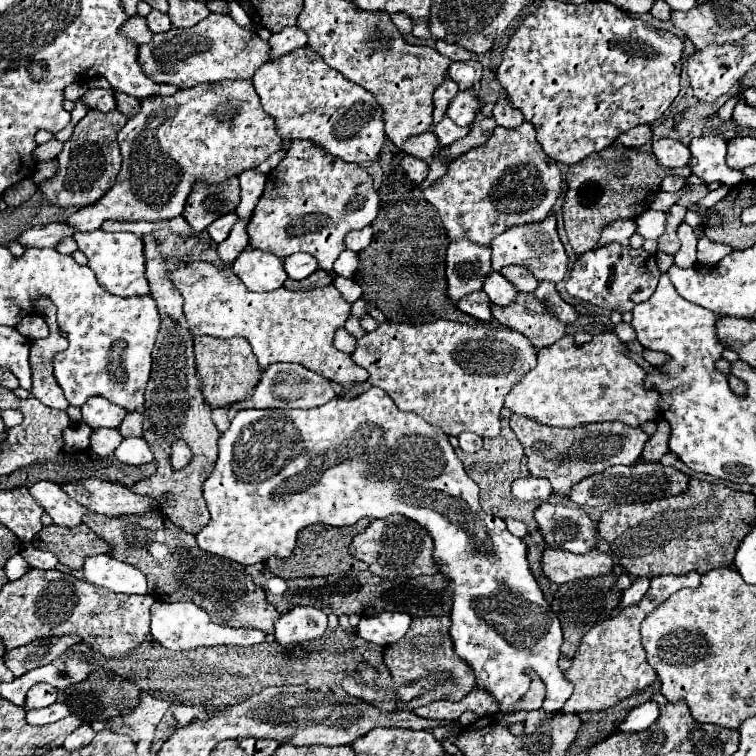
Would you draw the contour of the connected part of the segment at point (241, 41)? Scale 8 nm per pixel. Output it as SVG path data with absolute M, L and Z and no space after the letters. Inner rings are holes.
M210 13L204 21L196 23L190 29L170 29L166 33L158 33L152 37L150 43L140 45L140 65L144 69L144 73L160 83L170 83L176 85L178 89L186 89L198 83L218 83L222 79L252 79L254 71L260 69L264 63L268 63L270 59L270 43L262 41L258 37L258 33L254 31L246 31L242 29L230 15L216 15Z

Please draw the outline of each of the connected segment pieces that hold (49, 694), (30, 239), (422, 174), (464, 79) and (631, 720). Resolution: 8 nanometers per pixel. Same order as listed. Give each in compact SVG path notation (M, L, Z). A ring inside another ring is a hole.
M36 683L30 691L28 691L28 697L26 697L26 707L30 709L40 709L40 707L48 707L56 701L58 697L58 691L48 685L48 683Z
M48 223L48 225L36 225L36 227L30 227L26 229L24 233L20 233L16 237L16 241L24 247L24 249L36 247L53 248L58 241L72 235L72 229L62 225L62 223Z
M404 155L402 167L404 167L404 171L408 173L408 177L410 177L412 181L416 181L418 185L420 185L420 183L426 179L426 175L428 175L428 163L424 163L422 159L410 157L410 155Z
M470 59L470 61L464 61L464 63L452 63L450 69L448 69L448 77L458 83L460 91L466 91L480 81L482 65L476 59Z
M648 701L648 703L644 703L642 707L638 705L636 709L630 709L628 715L620 721L618 731L626 731L626 733L630 733L630 731L642 731L642 729L650 727L650 725L656 721L658 715L660 715L658 703Z

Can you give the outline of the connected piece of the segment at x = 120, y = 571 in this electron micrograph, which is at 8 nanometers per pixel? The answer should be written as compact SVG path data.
M110 555L88 557L82 571L92 585L106 587L116 593L146 593L146 577L136 567L124 565Z

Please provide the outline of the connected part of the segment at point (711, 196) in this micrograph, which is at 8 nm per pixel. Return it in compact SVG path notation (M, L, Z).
M721 184L721 186L714 190L711 191L705 198L700 200L697 205L703 205L706 208L711 208L712 205L716 205L719 201L721 201L730 191L732 190L733 187Z

